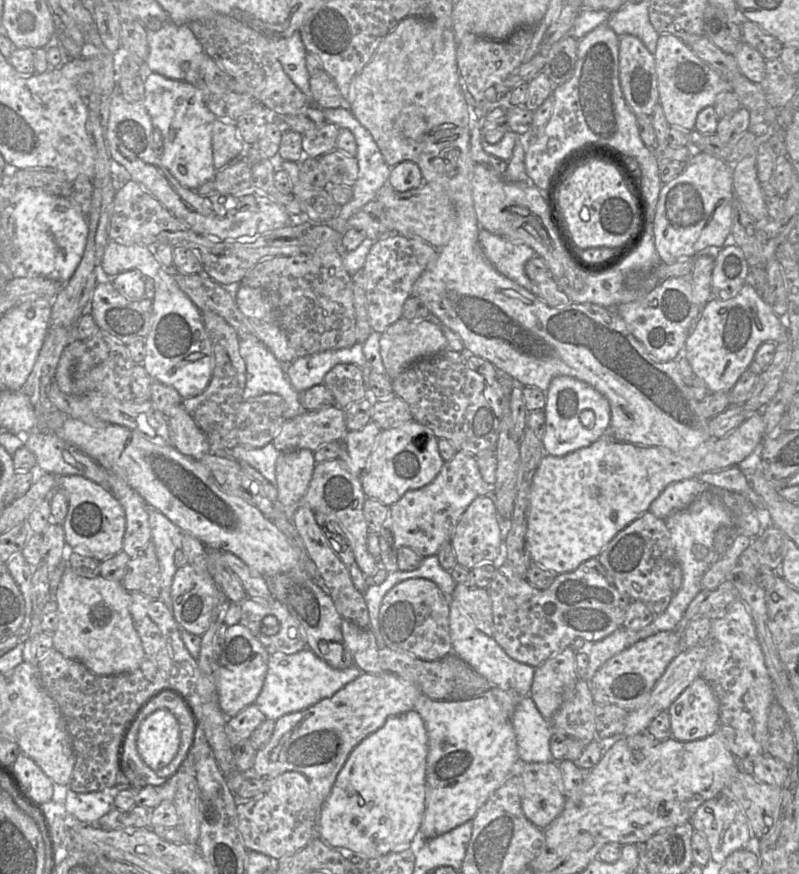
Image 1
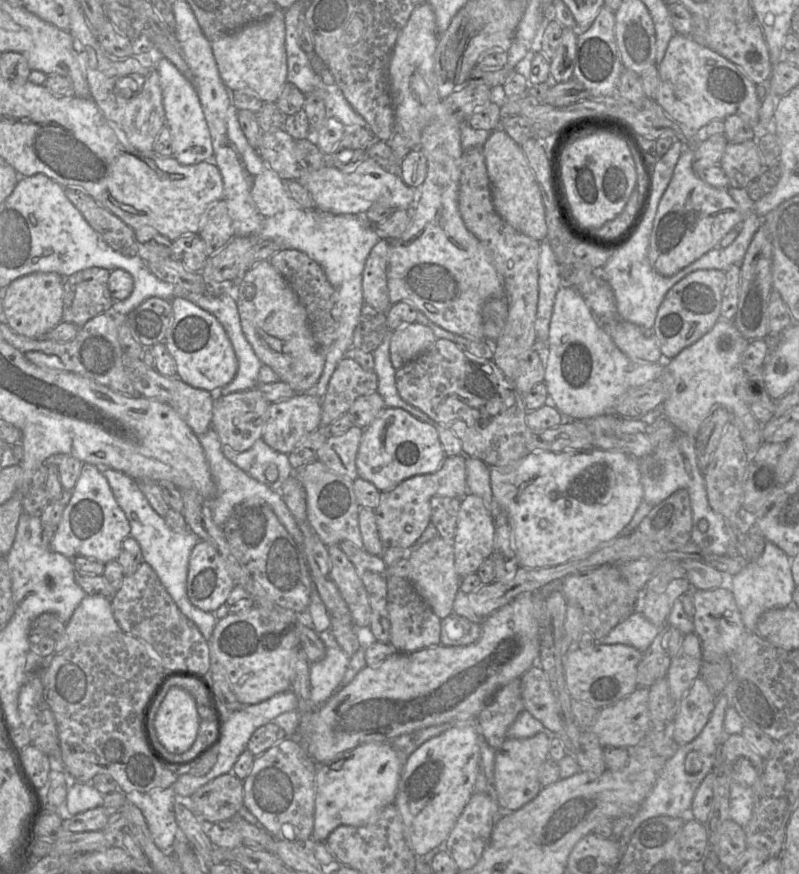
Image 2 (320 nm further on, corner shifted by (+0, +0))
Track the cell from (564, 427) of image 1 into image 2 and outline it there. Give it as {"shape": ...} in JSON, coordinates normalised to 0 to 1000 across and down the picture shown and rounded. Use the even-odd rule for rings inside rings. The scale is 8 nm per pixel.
{"shape":[[[705,325],[700,330],[688,370],[681,437],[687,450],[687,460],[703,473],[707,481],[728,482],[763,473],[772,458],[787,445],[825,435],[830,424],[829,412],[815,415],[787,410],[771,396],[730,339],[715,326]]]}

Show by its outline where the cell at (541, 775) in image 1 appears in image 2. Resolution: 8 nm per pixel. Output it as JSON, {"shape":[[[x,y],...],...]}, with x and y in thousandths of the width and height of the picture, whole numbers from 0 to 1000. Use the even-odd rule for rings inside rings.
{"shape":[[[680,836],[662,844],[633,844],[627,855],[621,858],[616,906],[631,929],[651,926],[677,905],[675,881],[687,866],[690,842],[696,841]]]}

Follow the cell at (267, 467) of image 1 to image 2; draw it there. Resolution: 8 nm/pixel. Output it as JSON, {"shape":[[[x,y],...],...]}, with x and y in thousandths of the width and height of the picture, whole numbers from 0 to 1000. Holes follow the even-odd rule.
{"shape":[[[329,501],[305,517],[297,517],[287,509],[278,509],[278,516],[285,526],[312,545],[344,562],[350,562],[355,551],[369,540],[360,519],[340,514]],[[338,531],[348,534],[349,542],[344,551],[335,550],[332,545],[332,538]]]}

